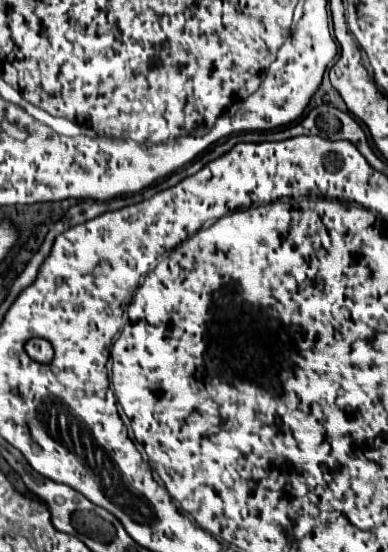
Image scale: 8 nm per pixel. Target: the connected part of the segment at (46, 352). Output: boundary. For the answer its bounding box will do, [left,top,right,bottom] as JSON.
[25,338,53,362]

